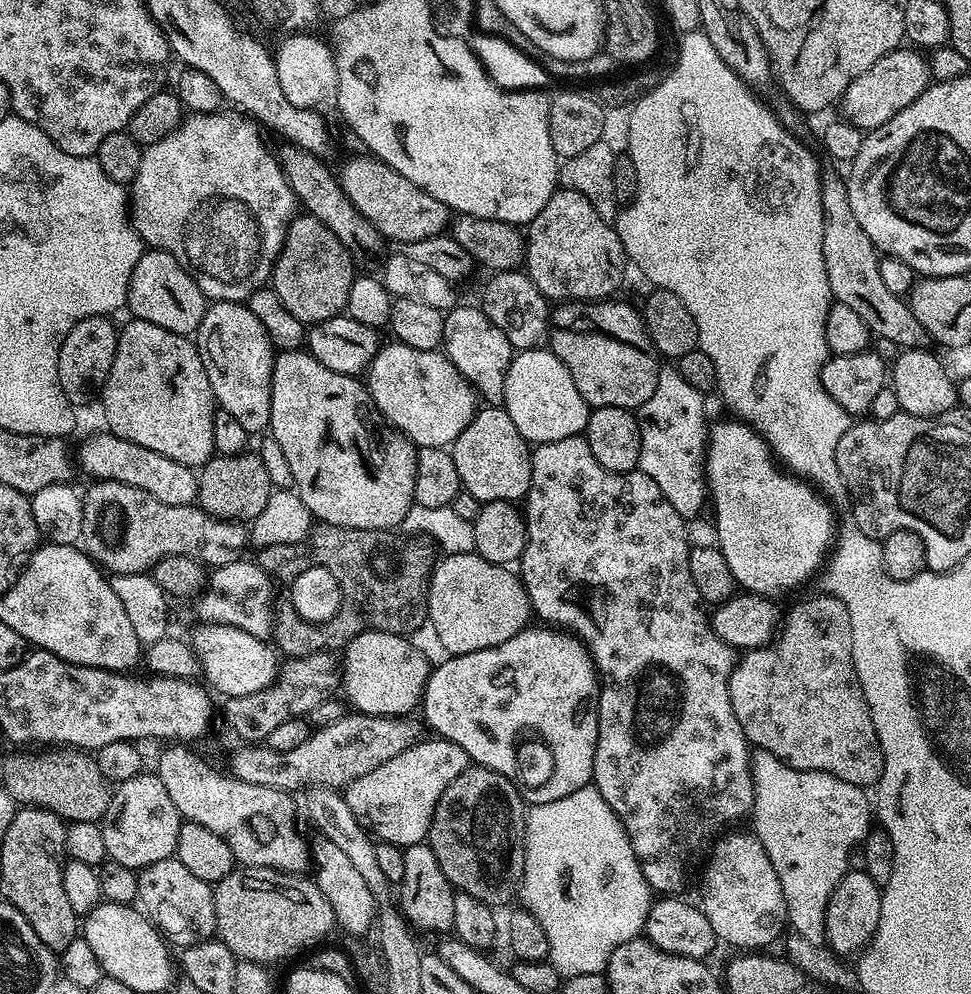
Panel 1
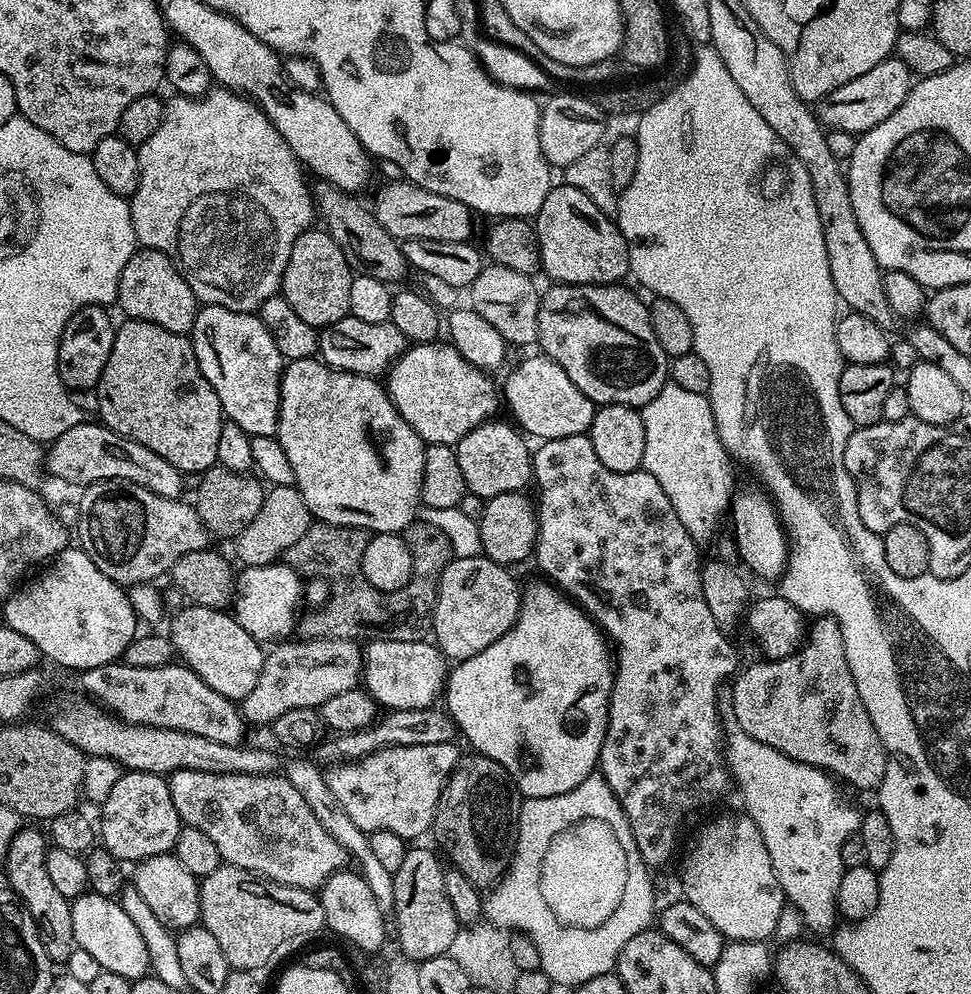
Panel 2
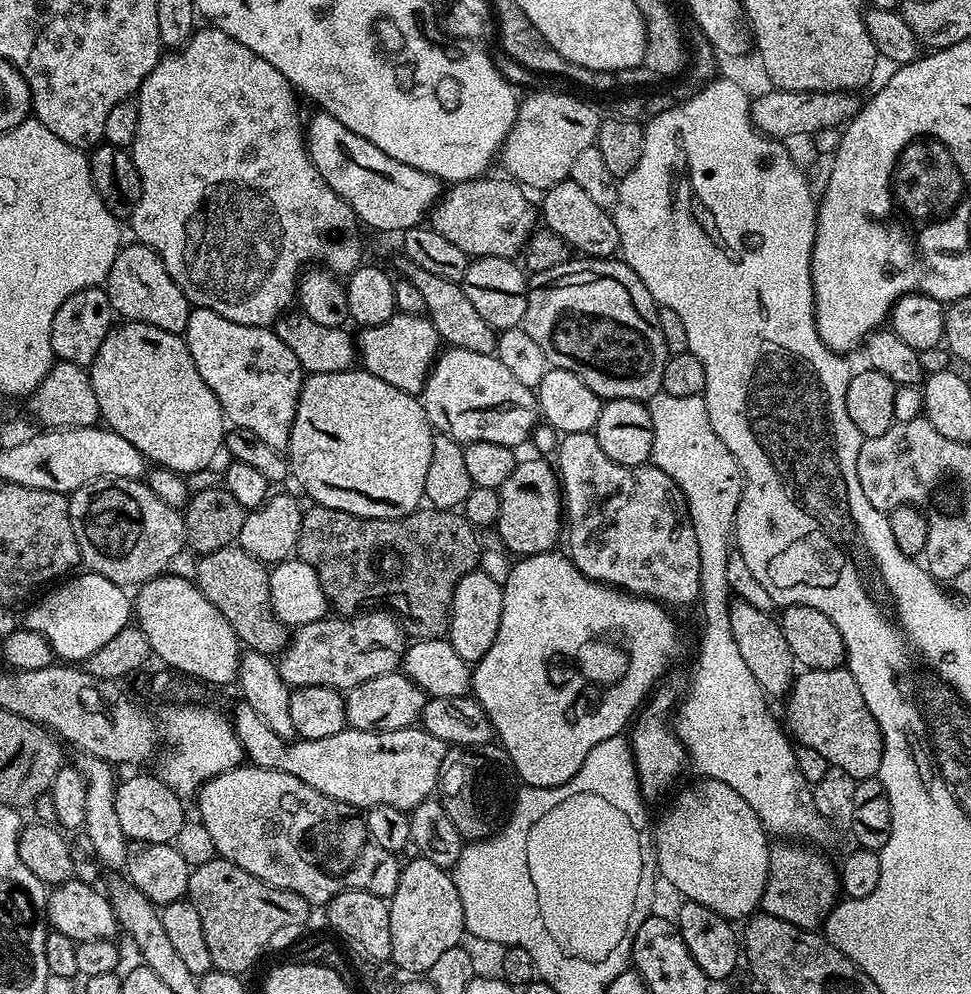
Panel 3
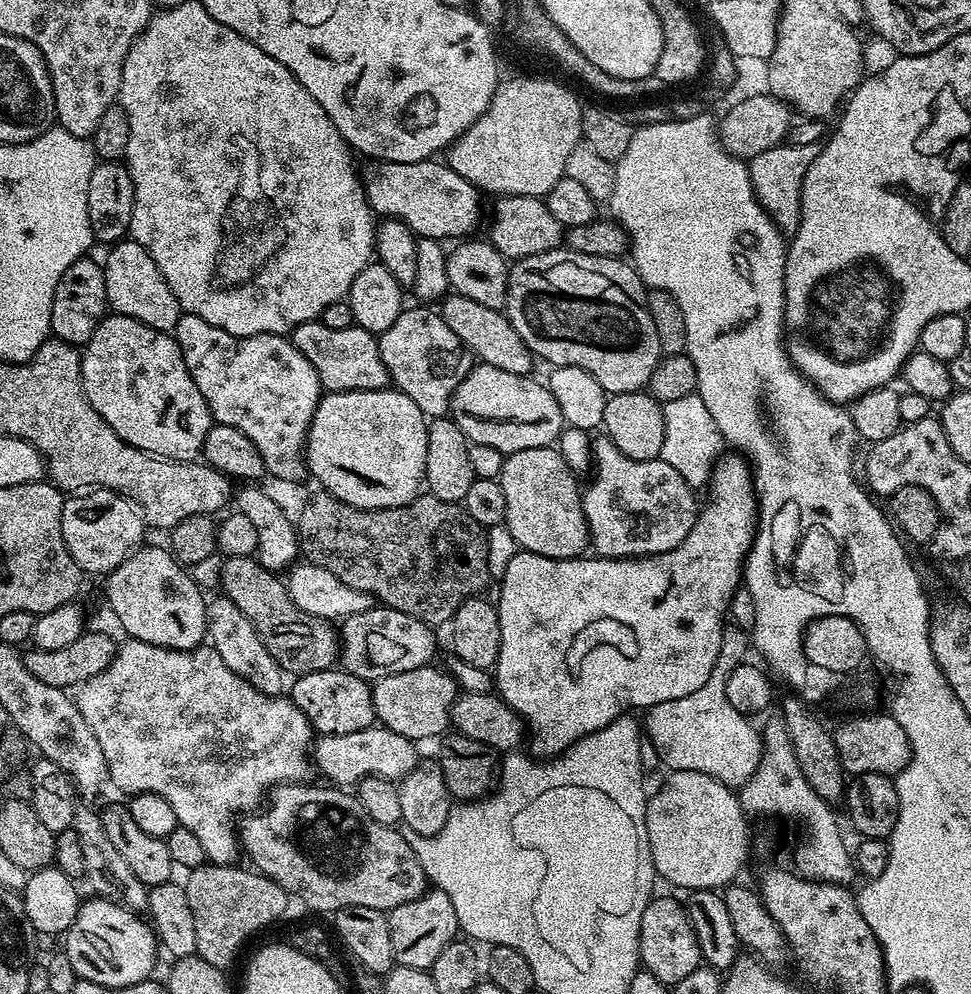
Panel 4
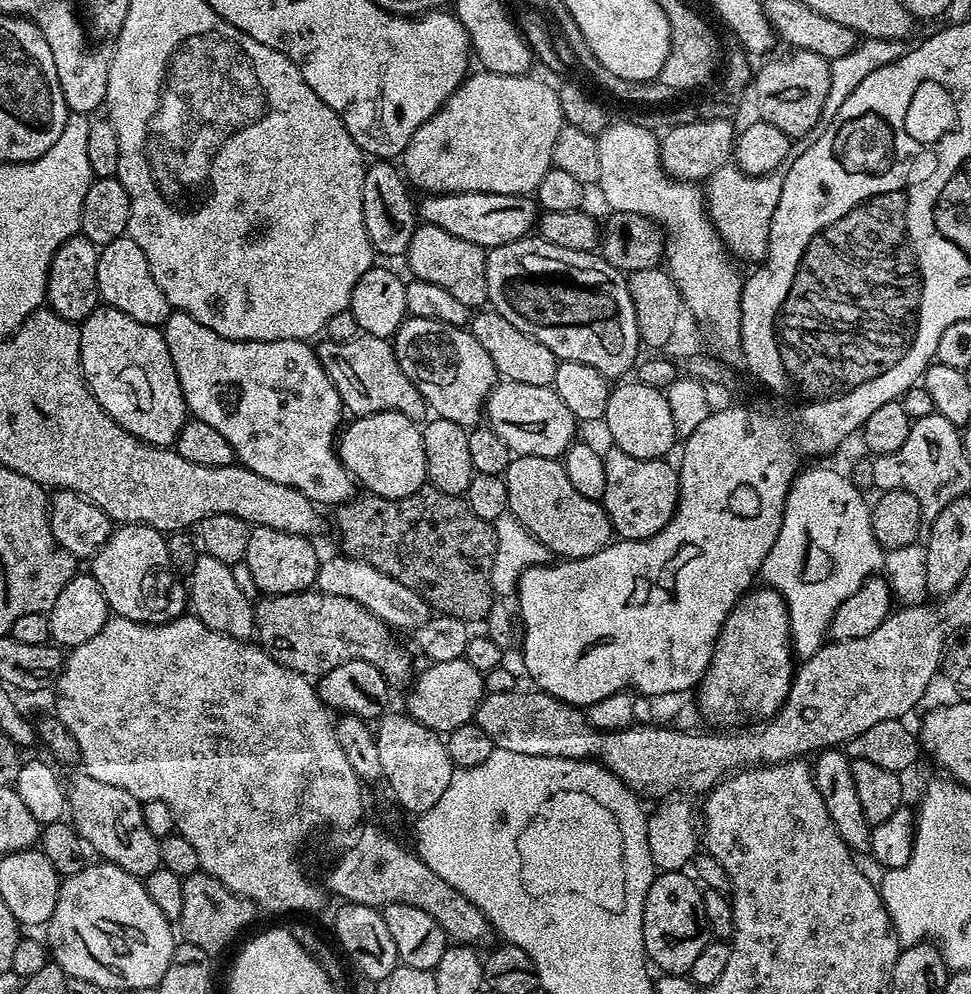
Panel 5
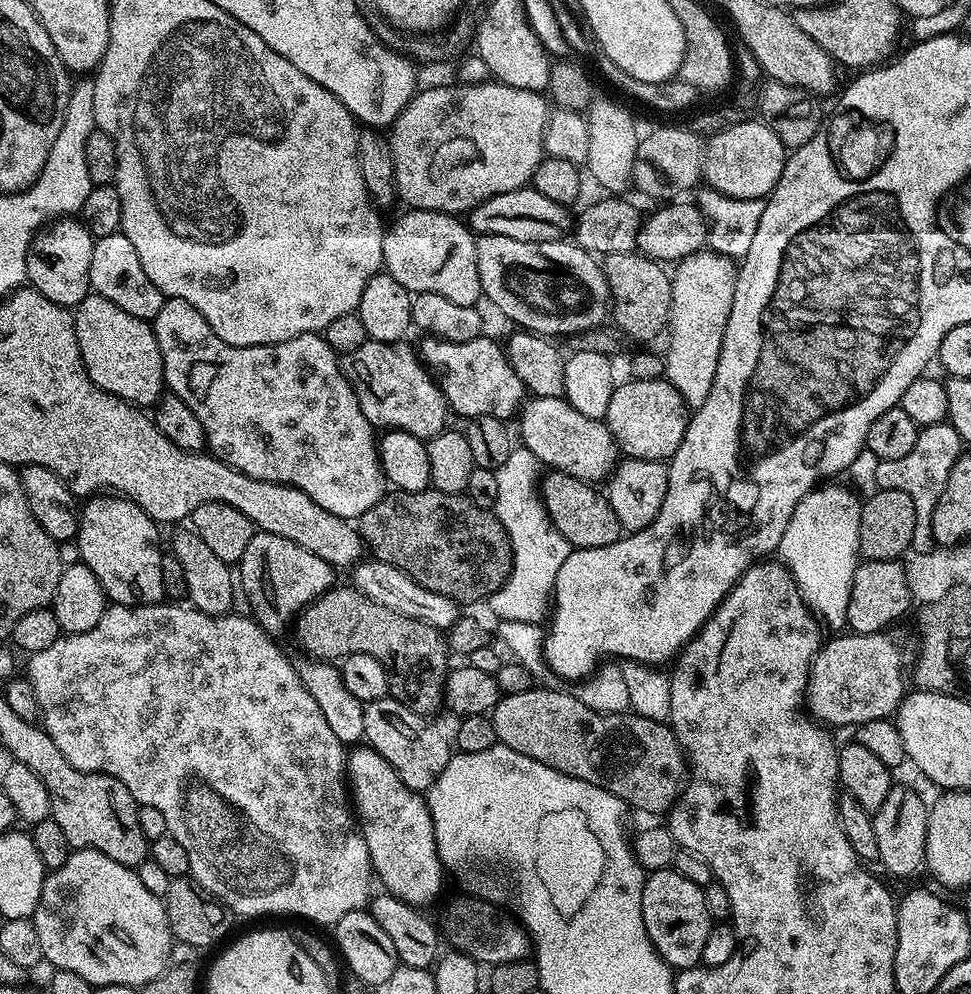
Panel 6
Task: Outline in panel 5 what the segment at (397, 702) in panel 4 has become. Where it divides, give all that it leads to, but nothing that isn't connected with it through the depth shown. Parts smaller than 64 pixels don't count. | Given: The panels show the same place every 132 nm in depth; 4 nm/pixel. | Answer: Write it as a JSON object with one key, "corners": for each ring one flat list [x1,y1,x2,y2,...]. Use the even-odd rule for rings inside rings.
{"corners":[[464,657,429,663,428,668,417,673,407,691,407,715,419,724,426,725,433,732,447,734,458,726,471,723,475,719,478,706,486,695,484,675]]}

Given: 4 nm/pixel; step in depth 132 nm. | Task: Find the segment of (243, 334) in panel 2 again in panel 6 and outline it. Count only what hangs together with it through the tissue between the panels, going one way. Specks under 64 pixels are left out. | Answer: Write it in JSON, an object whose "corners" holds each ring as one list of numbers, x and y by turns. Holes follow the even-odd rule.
{"corners":[[173,296,167,297,162,310,158,310,154,327,162,354,164,382,167,391,178,394,178,398,182,398,182,402,186,402,186,406,190,406,190,410,194,410,194,414,198,414,198,422,202,422,207,451,216,459,223,464,229,464,234,470,238,470,250,478,258,478,275,484,288,484,292,488,302,490,311,500,318,502,318,506,322,506,322,510,330,510,330,514,349,522,359,521,360,516,366,514,366,510,370,510,370,506,377,504,386,494,386,481,384,469,380,466,377,433,366,418,366,414,362,414,356,391,352,388,352,383,345,378,341,361,336,352,330,350,323,335,307,332,301,336,290,338,286,342,262,342,258,346,246,346,245,348,230,346,226,342,222,342,222,338,218,338,218,334,214,334,206,317,198,310,194,310,194,306,190,306,190,302]]}

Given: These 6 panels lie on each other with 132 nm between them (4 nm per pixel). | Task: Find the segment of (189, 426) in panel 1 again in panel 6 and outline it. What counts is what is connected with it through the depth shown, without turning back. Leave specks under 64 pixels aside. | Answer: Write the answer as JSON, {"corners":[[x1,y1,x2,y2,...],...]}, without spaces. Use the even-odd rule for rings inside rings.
{"corners":[[95,294,82,298,82,302,76,305,74,319,78,350,89,378,120,400,137,406,155,405,166,388,155,327,142,318,134,318,134,314,126,314,126,310,114,306,114,302,106,302,106,298]]}

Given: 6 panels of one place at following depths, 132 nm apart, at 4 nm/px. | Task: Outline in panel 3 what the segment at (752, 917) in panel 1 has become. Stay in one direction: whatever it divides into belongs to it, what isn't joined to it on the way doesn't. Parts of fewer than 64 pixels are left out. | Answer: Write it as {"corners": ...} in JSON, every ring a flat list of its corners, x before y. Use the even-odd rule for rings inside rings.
{"corners":[[707,778,697,779,697,784,692,784,689,788,684,788,676,797,671,797,672,805,664,812,664,817,654,824,654,851,656,854,656,867,659,875,664,876,681,892,684,900,693,900,702,906,710,906,710,910,714,910,718,915,725,916,733,922,743,921,753,915,761,907,763,898,763,890,767,882,768,874,768,853,770,849,770,836,765,832,764,824,758,818,758,814,754,814,754,810,750,810,750,806,746,806,746,801,734,790,730,790,730,786,726,786,726,782,718,782]]}

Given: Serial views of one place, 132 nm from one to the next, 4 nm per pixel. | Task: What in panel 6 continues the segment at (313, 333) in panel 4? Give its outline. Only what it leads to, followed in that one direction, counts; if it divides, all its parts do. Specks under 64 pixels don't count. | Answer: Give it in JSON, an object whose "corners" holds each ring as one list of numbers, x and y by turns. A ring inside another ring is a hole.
{"corners":[[369,338,354,354,343,357,342,371,356,391,362,414,377,429,414,434,425,442,445,431,444,423,450,417,448,399,417,349,408,342,391,344]]}

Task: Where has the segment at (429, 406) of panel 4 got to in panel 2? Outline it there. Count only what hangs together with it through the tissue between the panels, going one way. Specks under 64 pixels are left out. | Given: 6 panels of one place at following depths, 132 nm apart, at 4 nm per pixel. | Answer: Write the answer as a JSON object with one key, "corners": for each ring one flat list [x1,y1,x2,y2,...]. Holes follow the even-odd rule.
{"corners":[[351,314,323,329,319,333,319,337,319,359,323,360,325,364,329,364,330,367,337,368,339,372,353,372,359,376,383,377,406,351,406,341,398,330,398,326,394,326,390,322,387,324,382,322,362,322,362,318,354,318]]}

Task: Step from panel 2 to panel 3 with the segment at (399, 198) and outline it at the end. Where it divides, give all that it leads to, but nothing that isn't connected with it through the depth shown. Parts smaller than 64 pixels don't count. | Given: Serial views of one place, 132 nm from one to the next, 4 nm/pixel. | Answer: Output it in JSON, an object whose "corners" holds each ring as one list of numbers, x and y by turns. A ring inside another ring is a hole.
{"corners":[[492,174,479,180,463,180,445,187,430,213,430,227,438,230,469,258,493,256,516,258,538,224,538,208,528,201,529,193,511,178,495,180]]}

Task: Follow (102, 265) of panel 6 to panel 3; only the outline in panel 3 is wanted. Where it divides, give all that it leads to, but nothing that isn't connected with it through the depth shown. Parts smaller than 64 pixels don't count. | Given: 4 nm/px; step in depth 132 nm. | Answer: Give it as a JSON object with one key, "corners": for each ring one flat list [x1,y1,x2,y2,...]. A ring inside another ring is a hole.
{"corners":[[139,242,125,243,120,253,114,258,114,266,110,266,110,274,106,281,106,291,112,303,113,313,125,321,137,320,150,326,158,326,158,330,182,334,186,330,190,305,178,282,170,278,162,258,153,248]]}

